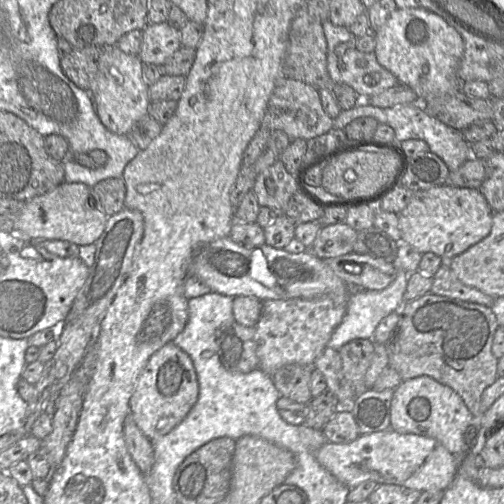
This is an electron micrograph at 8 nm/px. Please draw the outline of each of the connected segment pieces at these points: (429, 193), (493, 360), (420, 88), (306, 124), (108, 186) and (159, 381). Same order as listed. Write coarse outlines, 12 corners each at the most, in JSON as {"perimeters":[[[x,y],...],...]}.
{"perimeters":[[[479,189],[414,192],[401,240],[449,261],[490,233]],[[430,292],[387,345],[403,381],[431,377],[473,416],[499,377],[491,307]],[[425,9],[372,34],[378,63],[419,100],[460,89],[463,40]],[[283,78],[262,127],[291,140],[332,129],[316,88]],[[122,178],[91,189],[95,208],[108,217],[124,209]],[[172,341],[148,360],[130,414],[153,441],[197,402],[193,361]]]}

